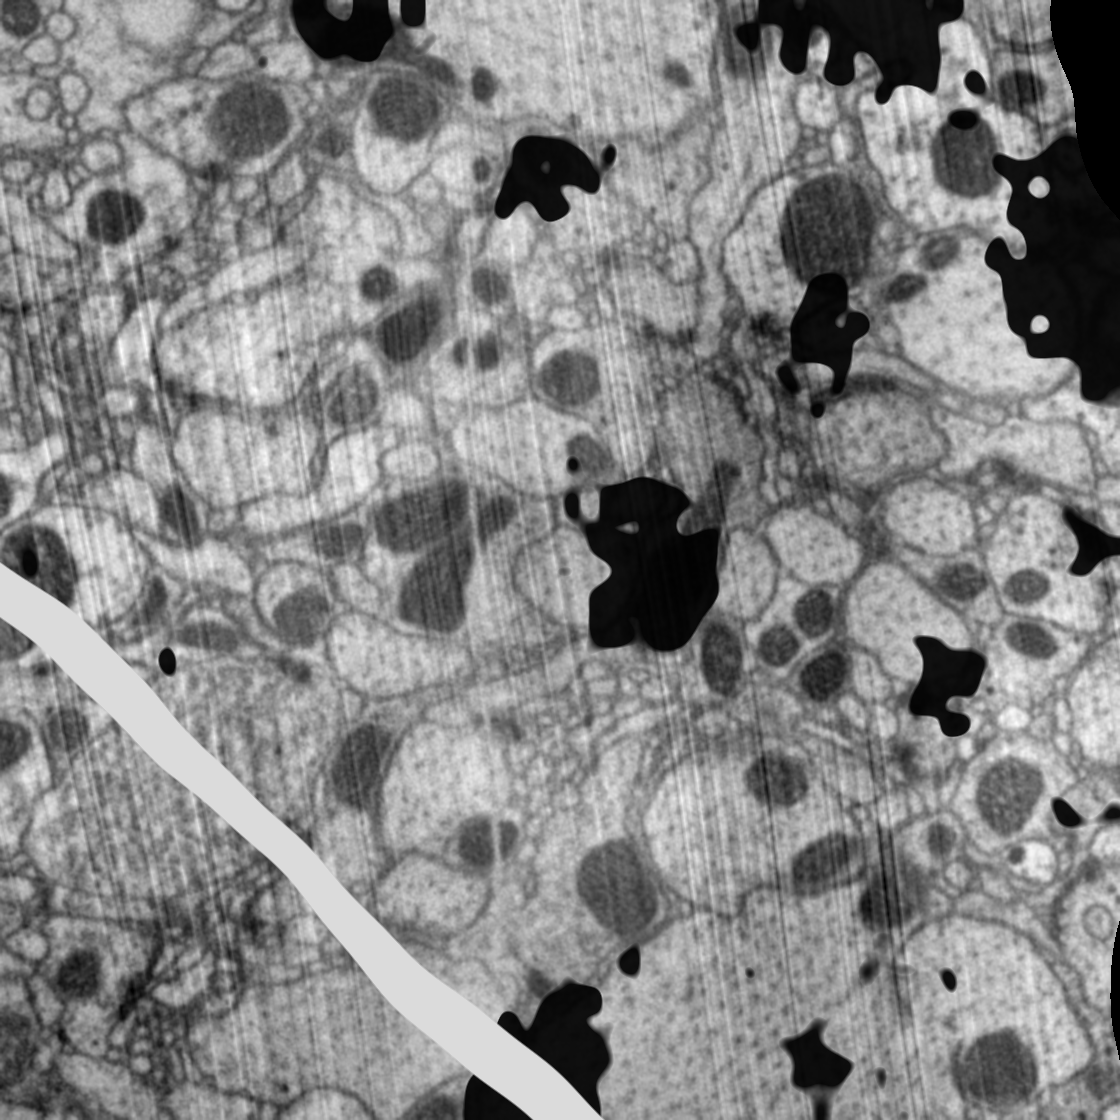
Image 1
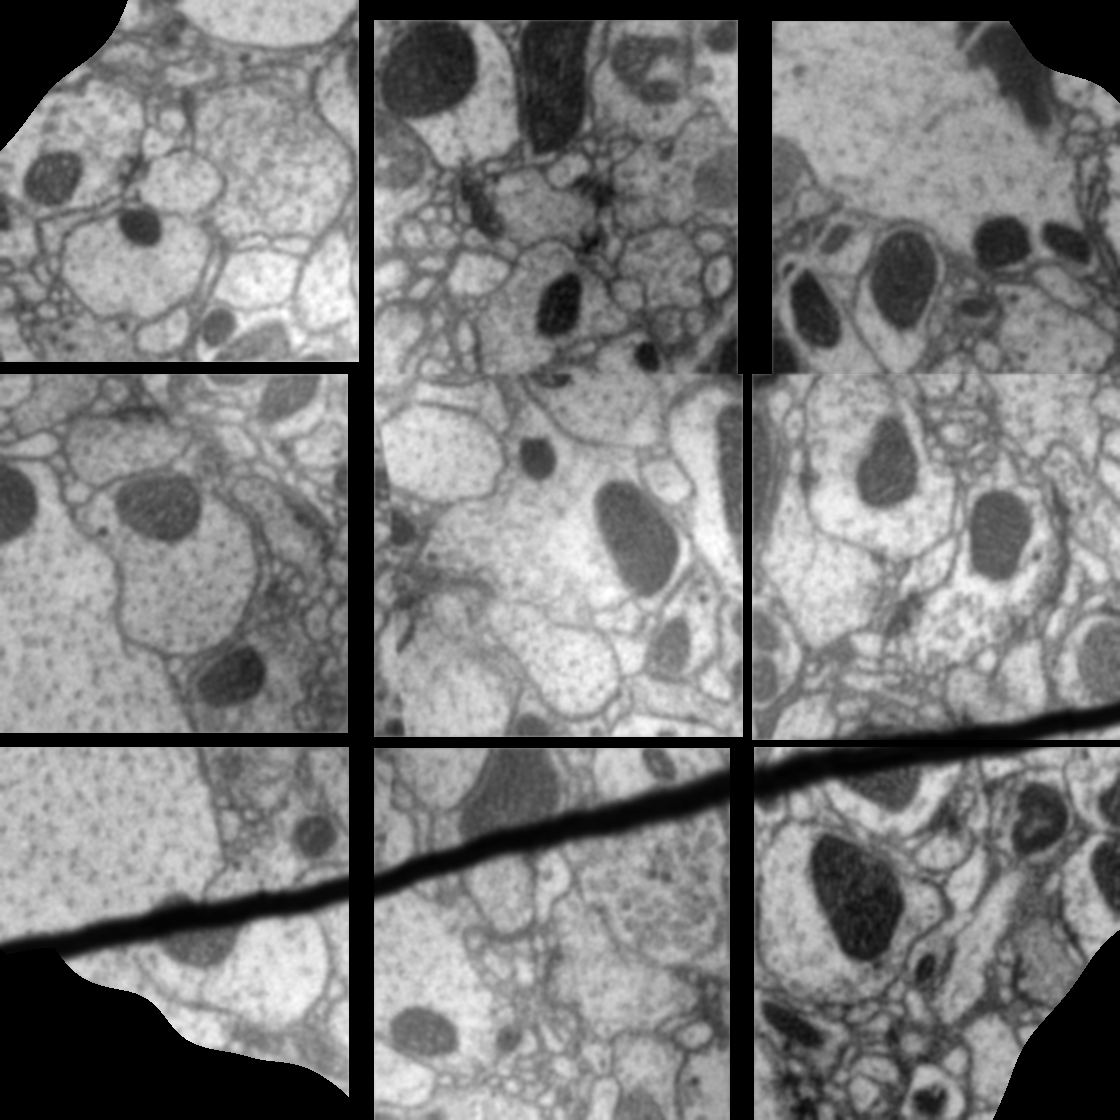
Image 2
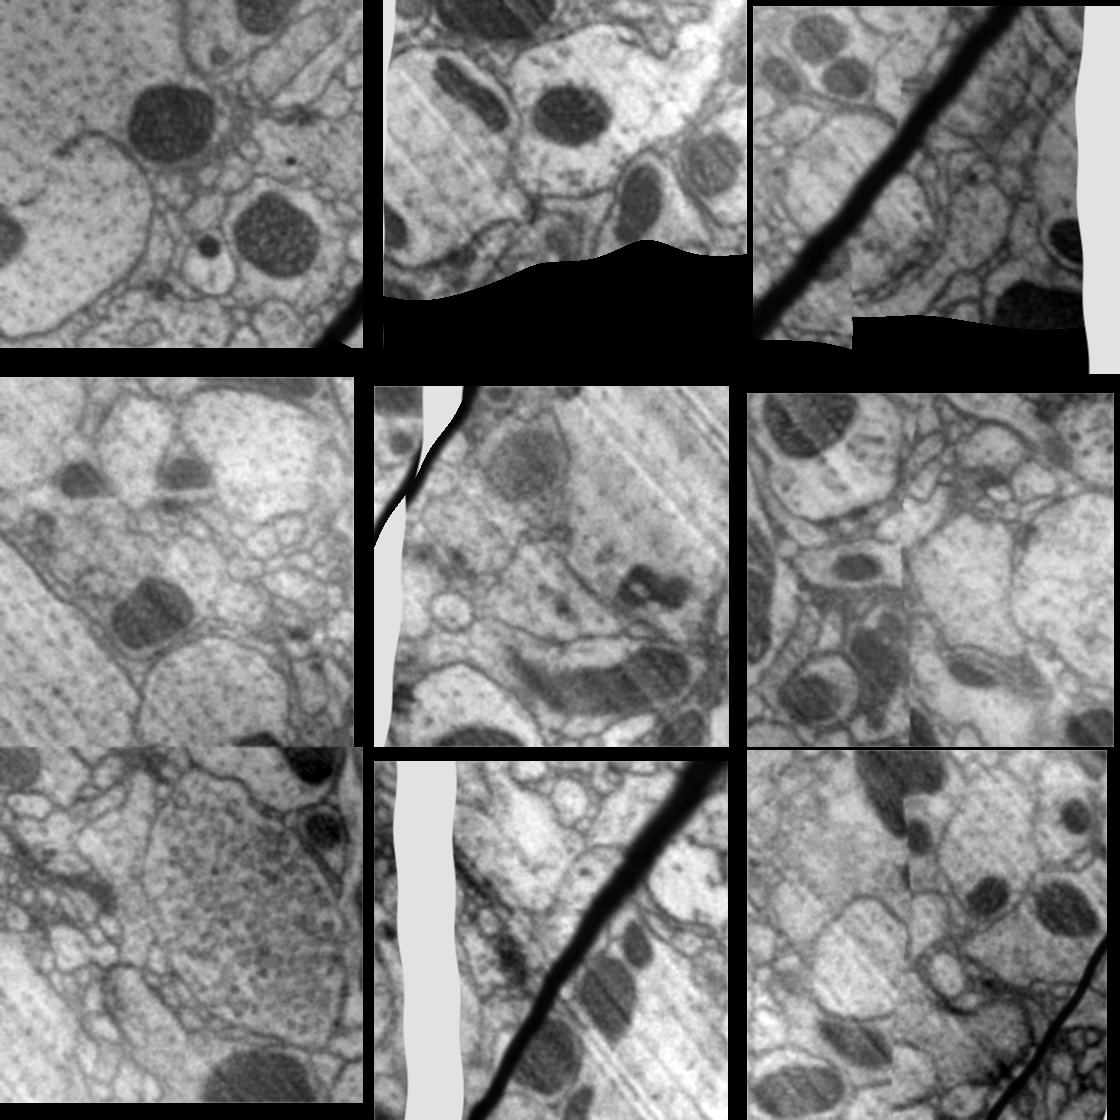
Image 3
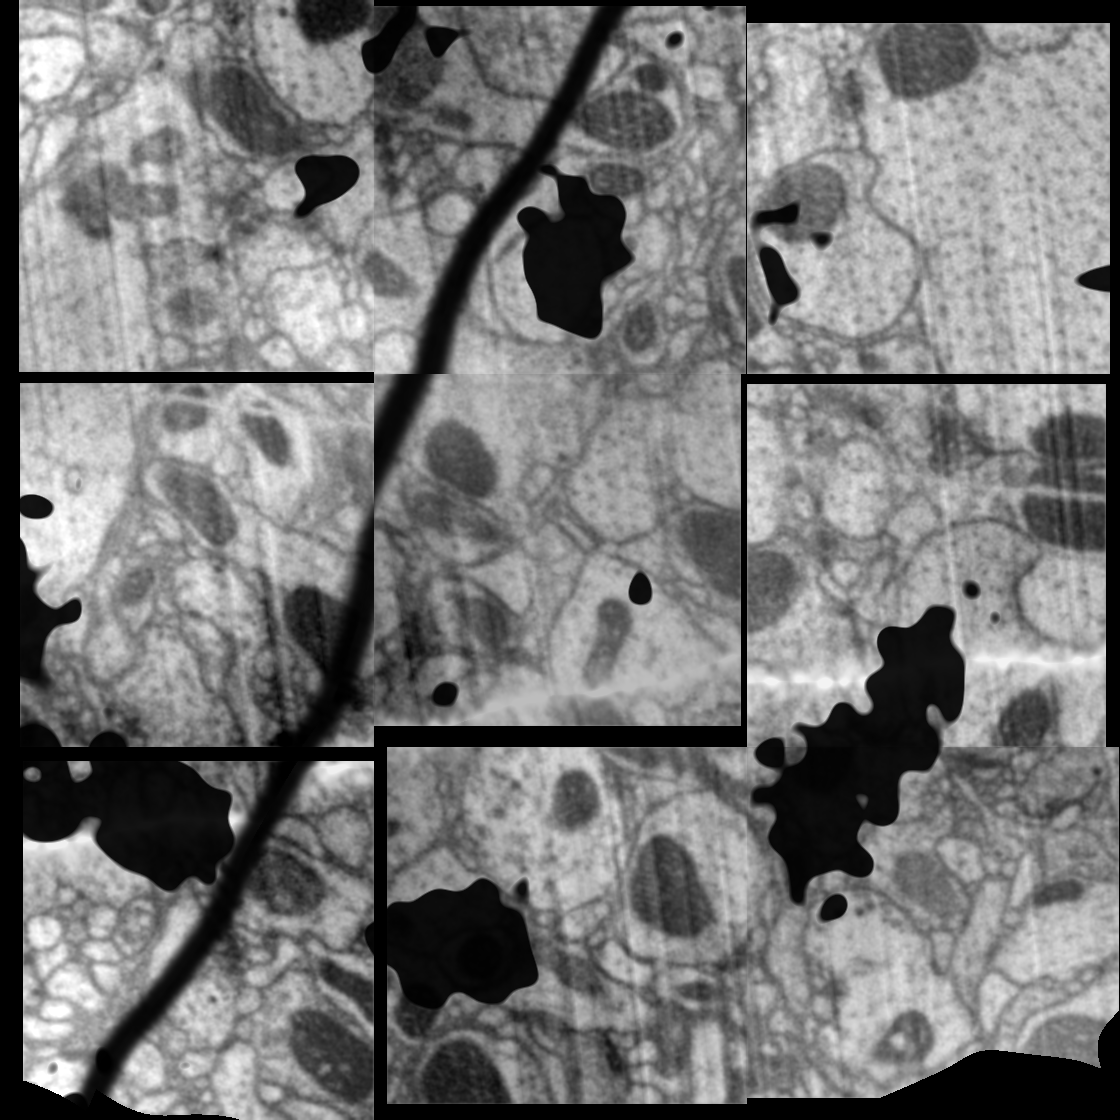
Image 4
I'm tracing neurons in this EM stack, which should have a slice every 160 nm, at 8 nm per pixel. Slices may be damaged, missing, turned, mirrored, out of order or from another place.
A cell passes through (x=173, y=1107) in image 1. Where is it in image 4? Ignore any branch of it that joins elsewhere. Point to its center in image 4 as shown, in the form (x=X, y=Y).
(x=1085, y=685)

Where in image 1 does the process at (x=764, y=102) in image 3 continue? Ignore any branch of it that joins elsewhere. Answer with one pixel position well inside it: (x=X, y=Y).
(x=855, y=713)

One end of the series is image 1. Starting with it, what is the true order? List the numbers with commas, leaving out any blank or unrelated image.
1, 3, 2, 4

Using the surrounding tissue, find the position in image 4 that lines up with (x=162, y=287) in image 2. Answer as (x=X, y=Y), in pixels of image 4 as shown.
(x=653, y=15)

